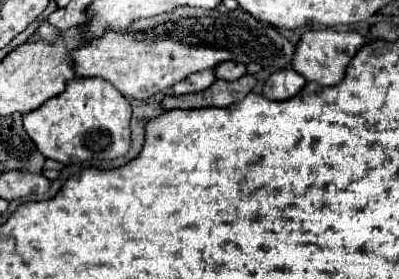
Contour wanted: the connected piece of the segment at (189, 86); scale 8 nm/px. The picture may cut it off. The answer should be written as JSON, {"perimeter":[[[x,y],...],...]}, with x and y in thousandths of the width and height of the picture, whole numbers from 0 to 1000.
{"perimeter":[[[516,251],[516,258],[496,258],[496,265],[486,265],[486,272],[471,272],[456,301],[441,301],[441,315],[426,323],[426,330],[436,330],[436,337],[501,330],[501,323],[516,323],[521,308],[531,308],[536,287],[541,287],[536,258],[526,258],[526,251]]]}

